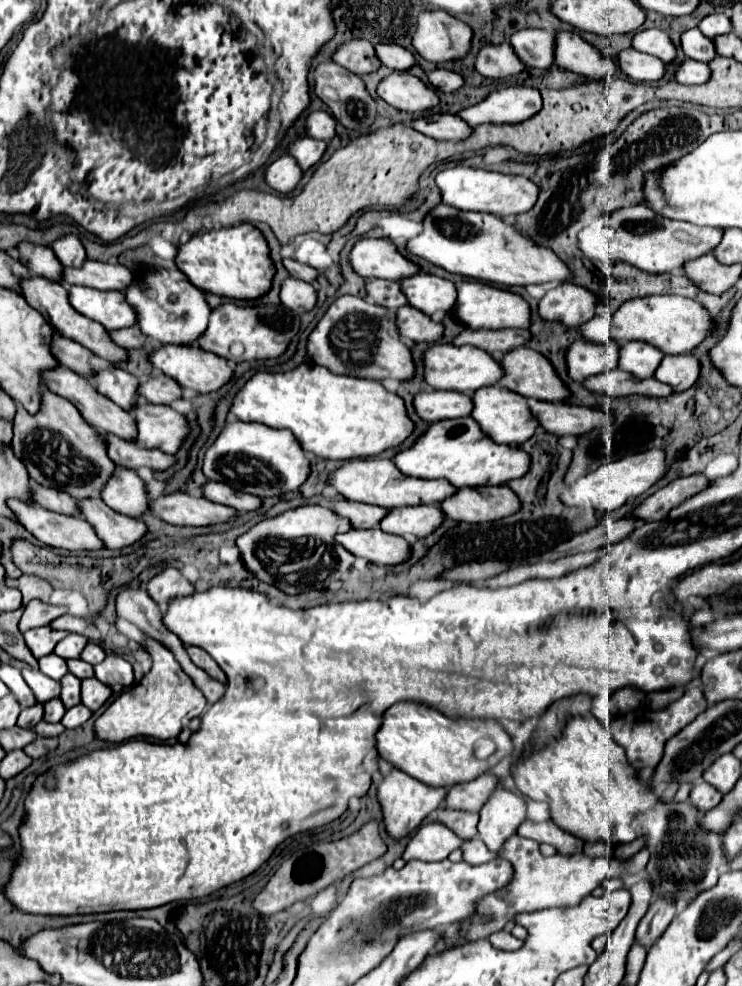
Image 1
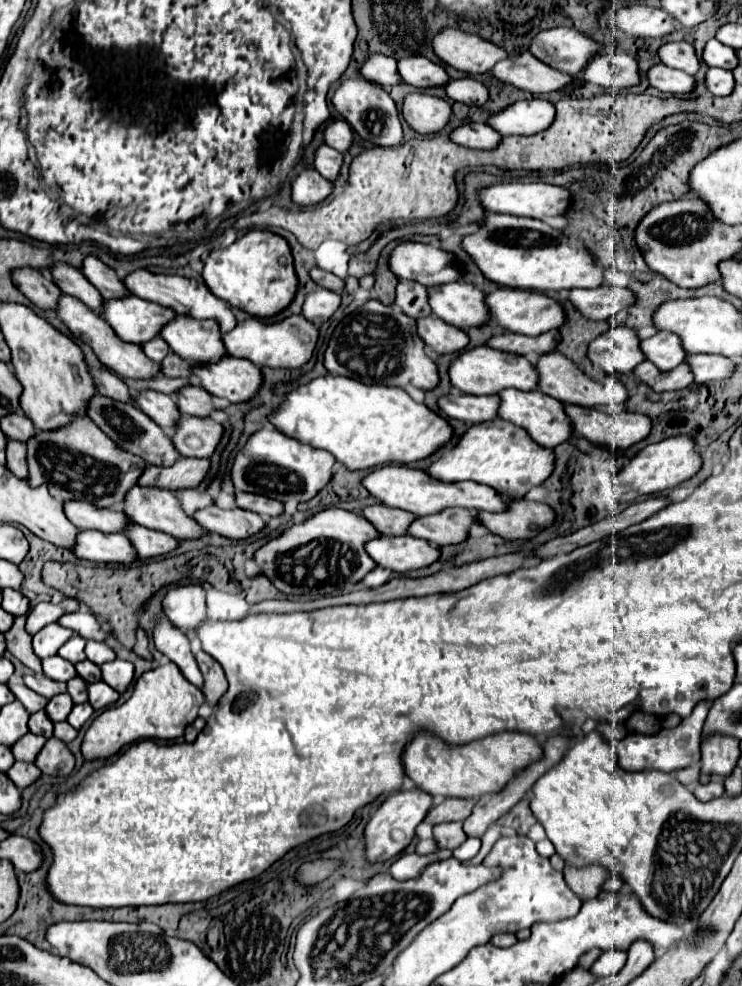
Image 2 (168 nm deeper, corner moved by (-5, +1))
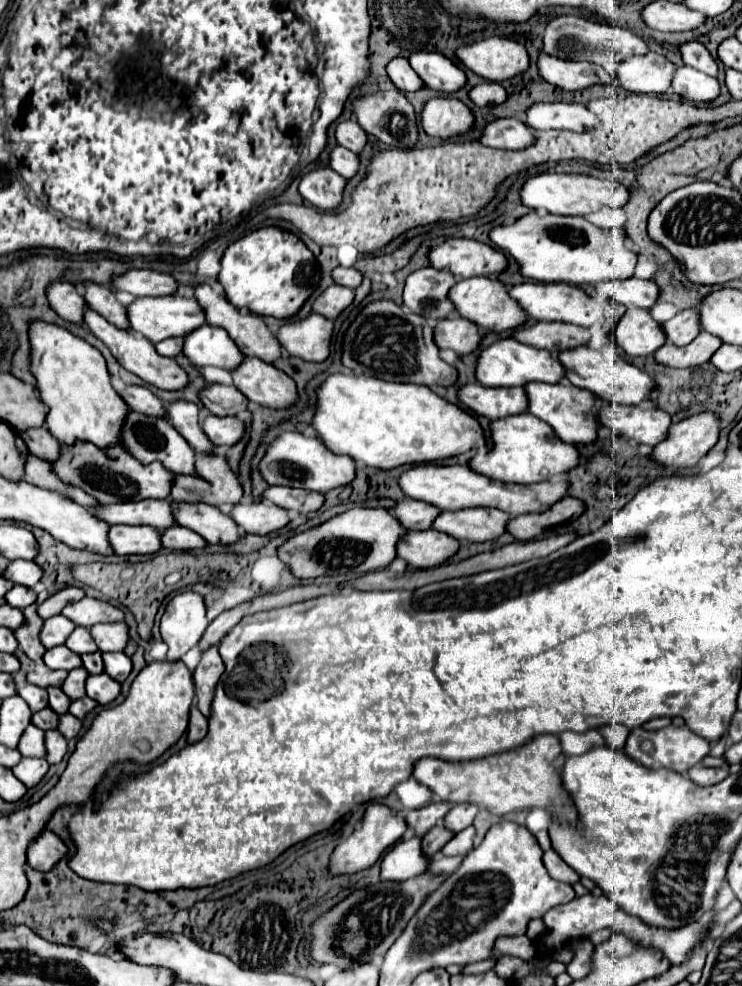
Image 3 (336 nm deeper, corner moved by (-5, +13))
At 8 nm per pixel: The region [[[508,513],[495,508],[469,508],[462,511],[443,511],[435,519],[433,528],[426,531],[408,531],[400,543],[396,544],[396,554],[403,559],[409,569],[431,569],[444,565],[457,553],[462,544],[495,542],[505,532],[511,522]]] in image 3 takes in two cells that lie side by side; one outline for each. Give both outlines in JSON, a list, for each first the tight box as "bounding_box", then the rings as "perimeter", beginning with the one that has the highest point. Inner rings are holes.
[{"bounding_box":[433,508,511,544],"perimeter":[[[469,508],[443,511],[435,519],[433,529],[452,535],[462,544],[495,542],[511,522],[508,513],[495,508]]]},{"bounding_box":[396,528,462,569],"perimeter":[[[431,528],[426,531],[408,531],[408,534],[400,539],[400,543],[396,544],[396,554],[398,558],[406,561],[409,569],[431,569],[448,562],[461,546],[462,540],[457,540],[452,535]]]}]

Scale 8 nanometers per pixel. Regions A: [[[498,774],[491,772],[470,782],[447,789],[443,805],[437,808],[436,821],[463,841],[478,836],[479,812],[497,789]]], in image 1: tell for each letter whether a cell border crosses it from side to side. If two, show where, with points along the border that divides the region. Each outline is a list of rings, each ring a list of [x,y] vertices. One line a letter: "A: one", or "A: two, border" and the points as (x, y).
A: two, border (442, 806), (452, 810), (474, 811), (478, 813)

